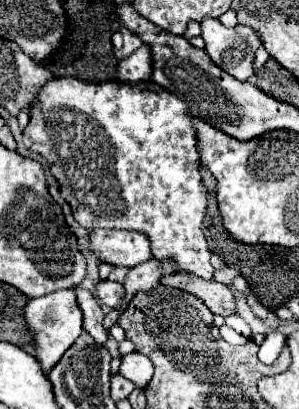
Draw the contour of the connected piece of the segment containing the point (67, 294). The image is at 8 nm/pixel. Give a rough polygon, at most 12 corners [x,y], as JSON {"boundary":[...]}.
{"boundary":[[72,289],[24,307],[44,373],[82,333]]}

